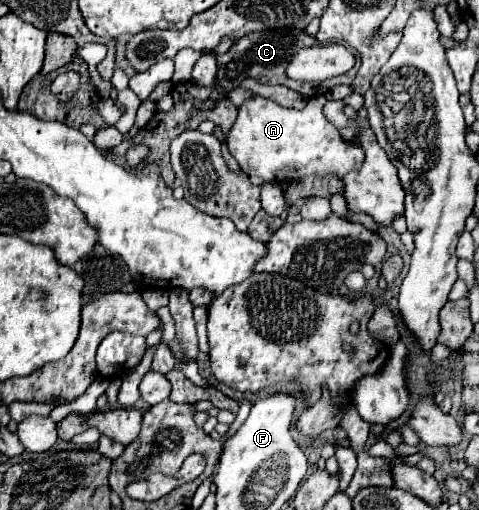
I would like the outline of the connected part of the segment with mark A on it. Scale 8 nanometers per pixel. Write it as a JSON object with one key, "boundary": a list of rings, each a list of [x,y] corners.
{"boundary":[[[324,95],[309,99],[304,110],[284,108],[264,96],[250,96],[238,108],[238,118],[228,132],[228,150],[248,176],[260,176],[266,182],[296,182],[306,176],[338,176],[360,168],[364,152],[358,144],[348,144],[323,114]]]}

